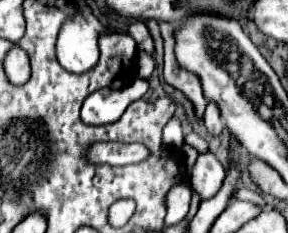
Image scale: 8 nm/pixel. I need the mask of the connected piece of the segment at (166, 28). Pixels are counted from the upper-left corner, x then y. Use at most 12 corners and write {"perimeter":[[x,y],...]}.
{"perimeter":[[161,23],[165,39],[163,77],[183,91],[203,117],[207,99],[201,79],[175,59],[175,25]]}

